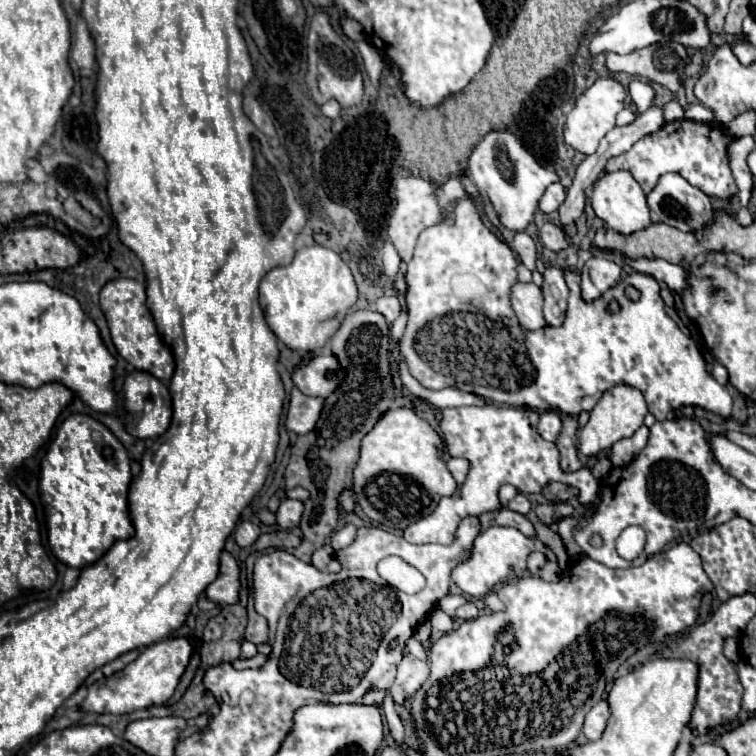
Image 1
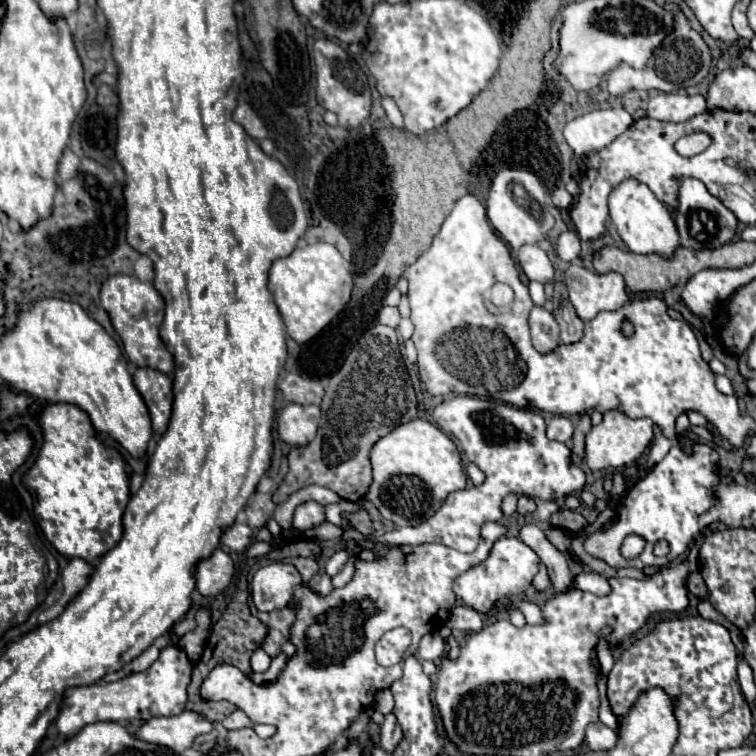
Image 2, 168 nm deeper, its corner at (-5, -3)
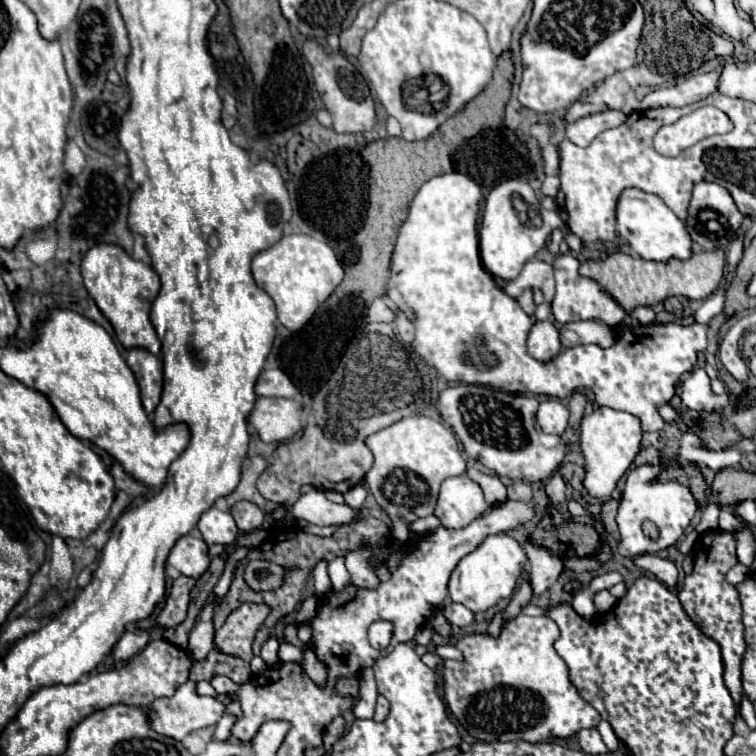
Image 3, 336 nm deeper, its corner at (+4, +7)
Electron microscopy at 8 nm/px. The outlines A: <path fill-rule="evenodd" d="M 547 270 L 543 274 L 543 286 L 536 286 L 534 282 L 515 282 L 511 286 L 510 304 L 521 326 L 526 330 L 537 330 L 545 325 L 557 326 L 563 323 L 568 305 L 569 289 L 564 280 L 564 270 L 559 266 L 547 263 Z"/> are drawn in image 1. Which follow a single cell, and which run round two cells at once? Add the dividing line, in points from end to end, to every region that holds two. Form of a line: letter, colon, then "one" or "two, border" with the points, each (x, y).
A: two, border (540, 288), (541, 310), (547, 324)

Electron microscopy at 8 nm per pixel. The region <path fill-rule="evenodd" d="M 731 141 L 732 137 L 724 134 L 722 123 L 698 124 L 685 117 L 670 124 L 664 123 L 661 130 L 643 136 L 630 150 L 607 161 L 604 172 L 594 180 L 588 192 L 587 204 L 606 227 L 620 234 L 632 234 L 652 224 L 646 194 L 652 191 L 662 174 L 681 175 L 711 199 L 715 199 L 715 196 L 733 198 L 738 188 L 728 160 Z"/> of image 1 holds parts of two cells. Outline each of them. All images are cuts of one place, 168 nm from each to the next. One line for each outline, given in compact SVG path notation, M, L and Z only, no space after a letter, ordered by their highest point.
M684 117L683 120L675 120L670 124L664 123L658 132L637 140L630 150L608 160L604 171L625 170L631 173L641 185L644 194L652 191L662 174L677 173L711 199L715 199L715 196L733 198L738 188L728 160L731 141L732 137L724 134L722 123L698 124Z
M625 170L602 172L594 180L588 194L587 204L594 210L596 218L600 218L606 227L612 228L620 234L632 234L652 224L652 217L646 203L646 194L633 175Z

